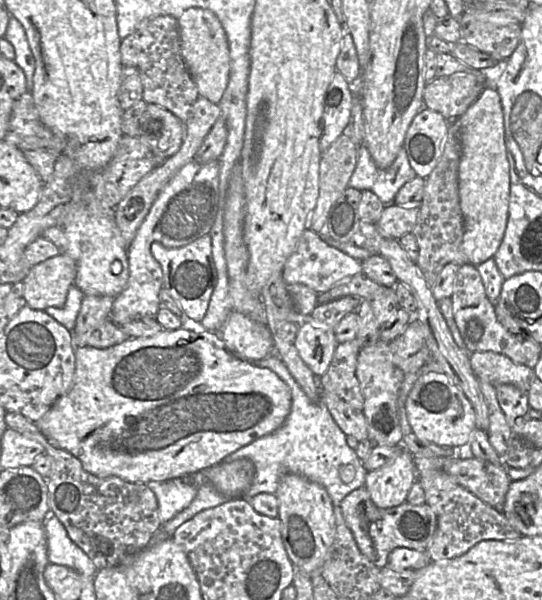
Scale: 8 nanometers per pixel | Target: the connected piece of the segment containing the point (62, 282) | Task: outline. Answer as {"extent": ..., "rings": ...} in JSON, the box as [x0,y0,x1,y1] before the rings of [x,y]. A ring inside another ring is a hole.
{"extent":[22,253,76,310],"rings":[[[64,253],[33,266],[22,281],[26,306],[34,310],[63,307],[76,271],[75,261]]]}

